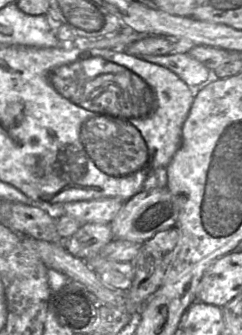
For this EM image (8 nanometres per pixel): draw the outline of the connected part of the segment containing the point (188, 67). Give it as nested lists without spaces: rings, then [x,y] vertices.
[[[188,52],[167,55],[140,55],[136,57],[168,68],[194,90],[203,86],[205,82],[218,79],[214,70],[205,67],[191,57]]]

